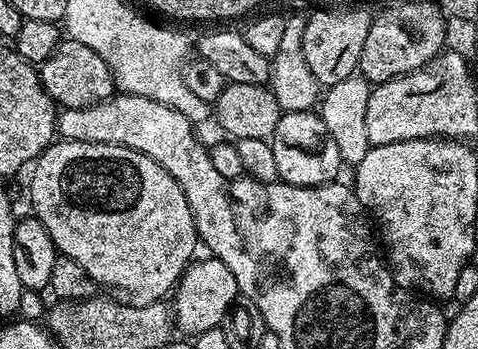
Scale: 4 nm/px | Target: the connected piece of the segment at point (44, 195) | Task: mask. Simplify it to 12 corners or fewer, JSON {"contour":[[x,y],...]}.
{"contour":[[57,139],[32,216],[124,305],[172,294],[199,238],[155,159]]}

